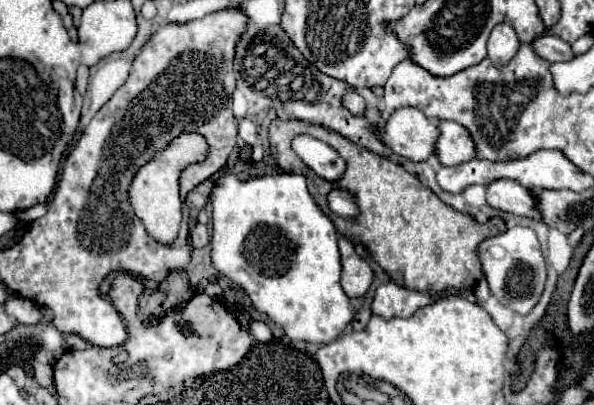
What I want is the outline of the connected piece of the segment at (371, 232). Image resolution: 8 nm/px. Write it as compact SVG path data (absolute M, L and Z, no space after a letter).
M275 119L269 127L271 153L277 165L283 171L291 173L309 173L303 161L295 161L295 151L291 149L291 139L295 135L307 133L329 143L337 153L347 161L347 171L343 179L335 183L327 183L325 191L343 189L353 195L359 215L351 219L343 219L337 213L331 213L327 205L327 195L315 191L313 199L321 207L321 211L329 211L329 219L335 223L339 233L343 233L353 243L363 243L373 259L389 273L389 277L403 287L421 291L421 293L437 293L443 289L473 289L477 281L483 277L481 261L477 255L477 247L483 239L493 235L489 223L481 225L471 215L459 213L445 205L431 189L421 187L419 179L407 173L399 163L393 163L365 147L357 147L343 135L329 131L321 125L311 125L297 119Z

